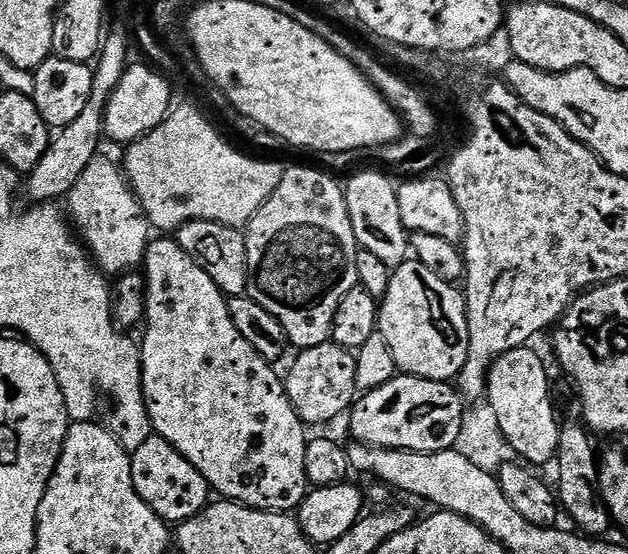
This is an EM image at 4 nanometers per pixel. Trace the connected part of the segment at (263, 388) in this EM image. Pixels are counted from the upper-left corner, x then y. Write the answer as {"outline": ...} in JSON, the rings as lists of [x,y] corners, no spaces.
{"outline":[[[154,237],[150,241],[149,247],[145,249],[143,263],[145,317],[143,322],[144,326],[146,326],[145,339],[140,339],[139,342],[141,348],[141,383],[145,393],[147,412],[156,437],[167,440],[182,456],[187,460],[191,460],[191,464],[195,464],[195,468],[199,468],[199,472],[208,480],[210,487],[216,493],[217,490],[221,493],[218,495],[222,499],[230,502],[241,502],[244,506],[252,508],[252,510],[296,511],[311,489],[305,471],[305,443],[307,441],[305,430],[307,431],[307,426],[306,423],[301,421],[287,396],[282,375],[280,373],[277,375],[273,371],[276,369],[271,363],[262,354],[255,352],[255,348],[251,348],[251,344],[247,344],[247,340],[243,340],[243,336],[239,336],[239,328],[235,328],[235,324],[231,320],[226,295],[222,294],[215,284],[215,280],[211,280],[211,276],[207,276],[205,269],[190,254],[183,252],[183,248],[172,237],[157,237]]]}

